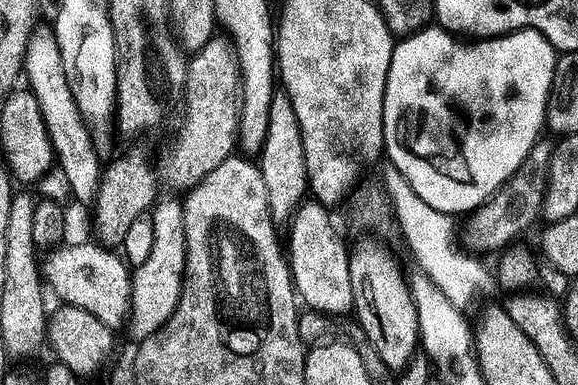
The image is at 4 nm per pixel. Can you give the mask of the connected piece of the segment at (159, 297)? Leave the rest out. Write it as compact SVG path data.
M181 199L164 200L152 212L156 230L156 246L152 258L132 276L130 286L132 315L128 321L128 333L130 332L134 342L146 340L170 321L172 314L176 314L182 297L182 286L186 282L186 235L182 229L184 204Z

